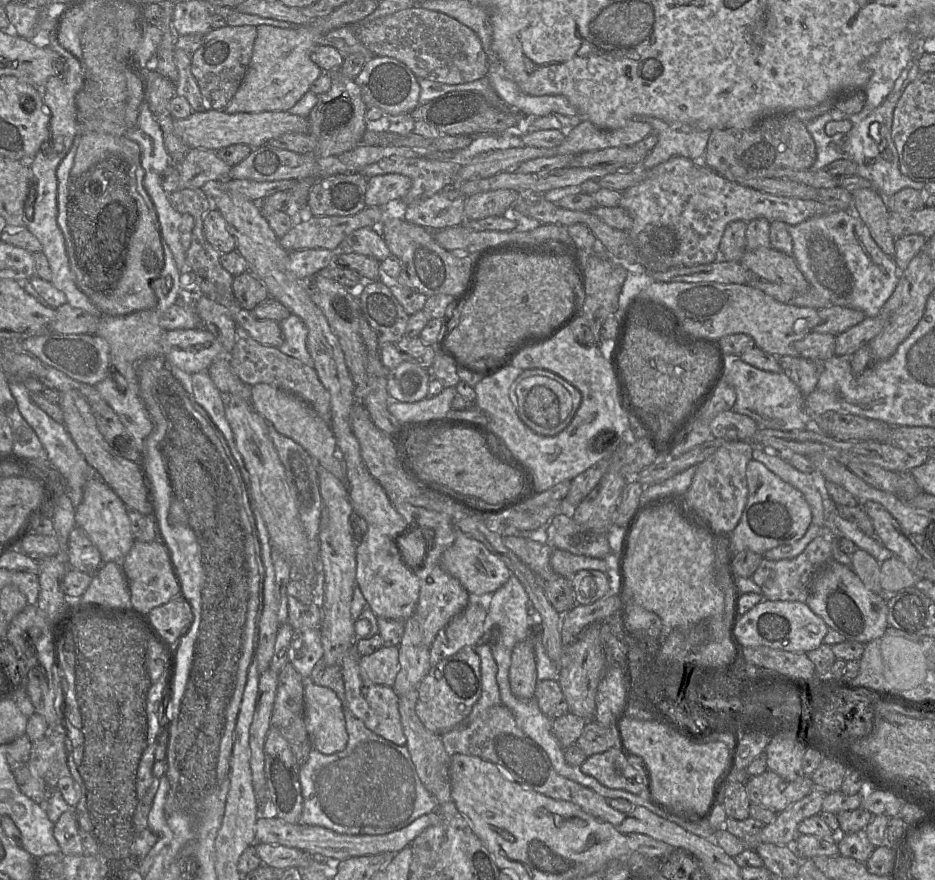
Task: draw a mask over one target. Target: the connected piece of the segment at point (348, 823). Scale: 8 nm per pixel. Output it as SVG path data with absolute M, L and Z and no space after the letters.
M326 666L323 676L313 682L330 688L340 699L346 721L348 742L345 749L330 755L313 748L306 763L299 768L303 796L300 823L324 827L340 834L382 835L401 830L422 815L434 811L439 804L421 782L407 747L396 745L375 734L350 711L341 666Z

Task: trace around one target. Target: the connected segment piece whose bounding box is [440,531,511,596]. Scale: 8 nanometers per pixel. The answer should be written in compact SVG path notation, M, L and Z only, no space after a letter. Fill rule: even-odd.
M458 531L454 543L443 552L440 566L456 578L470 595L474 596L495 593L511 576L505 563L492 554L481 542Z

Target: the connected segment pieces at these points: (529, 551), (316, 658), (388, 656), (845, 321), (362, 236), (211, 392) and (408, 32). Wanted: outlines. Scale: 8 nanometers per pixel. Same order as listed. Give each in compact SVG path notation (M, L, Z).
M503 537L504 545L525 563L544 583L558 576L553 571L550 558L554 550L550 545L542 544L528 537Z
M299 629L289 647L288 661L303 680L309 679L314 666L323 658L320 629Z
M382 646L374 653L361 656L360 666L375 684L393 687L400 670L398 646Z
M831 305L819 310L820 321L813 332L839 335L862 322L865 314L854 308Z
M361 228L350 233L343 242L343 248L357 254L366 255L378 262L391 255L378 228Z
M207 371L193 374L192 386L196 401L208 412L212 421L227 440L231 453L236 460L239 469L242 469L240 471L243 473L245 470L247 473L248 470L245 467L243 457L236 447L232 429L225 416L221 392L214 385Z
M410 7L370 22L347 26L354 26L358 41L373 55L399 60L417 78L456 85L488 74L488 58L476 33L441 12Z

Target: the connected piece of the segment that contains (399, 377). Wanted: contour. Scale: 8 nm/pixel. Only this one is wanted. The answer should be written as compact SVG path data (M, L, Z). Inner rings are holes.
M403 361L395 369L388 370L388 395L391 401L418 402L426 398L431 378L429 370L411 362Z

